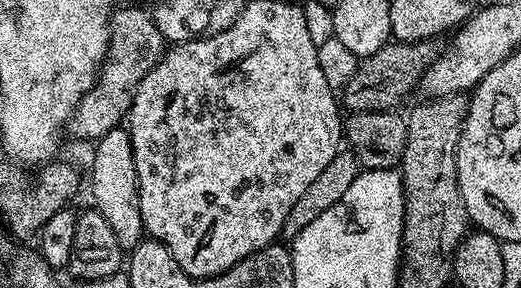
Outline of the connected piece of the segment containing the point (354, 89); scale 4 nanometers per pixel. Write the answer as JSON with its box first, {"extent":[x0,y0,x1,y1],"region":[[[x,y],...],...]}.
{"extent":[342,40,438,112],"region":[[[389,40],[378,52],[369,58],[360,59],[360,67],[350,76],[342,91],[342,106],[345,111],[359,112],[361,110],[382,110],[385,112],[396,108],[396,105],[421,85],[424,73],[430,68],[432,61],[438,56],[437,43],[397,42]]]}

